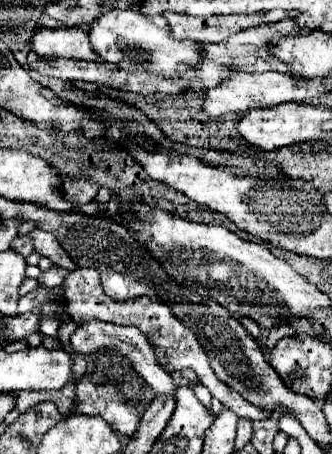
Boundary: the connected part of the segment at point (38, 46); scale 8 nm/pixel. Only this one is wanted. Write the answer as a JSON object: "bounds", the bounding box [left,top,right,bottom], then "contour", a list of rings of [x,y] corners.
{"bounds":[30,27,102,61],"contour":[[[58,27],[58,29],[34,29],[30,39],[34,51],[40,57],[66,57],[66,59],[86,59],[102,61],[88,43],[88,35],[80,27]]]}

